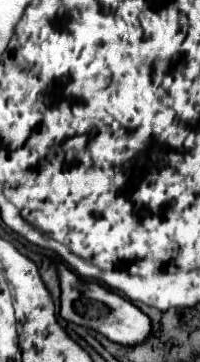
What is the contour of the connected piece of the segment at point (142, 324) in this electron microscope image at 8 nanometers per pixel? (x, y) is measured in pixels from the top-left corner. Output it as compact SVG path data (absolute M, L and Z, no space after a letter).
M59 264L59 276L61 276L61 318L67 322L75 322L79 326L93 328L101 332L111 342L123 344L123 346L137 346L147 342L151 334L151 318L143 314L137 306L133 306L129 300L121 298L117 292L107 290L105 286L99 286L97 282L85 282L81 276Z

